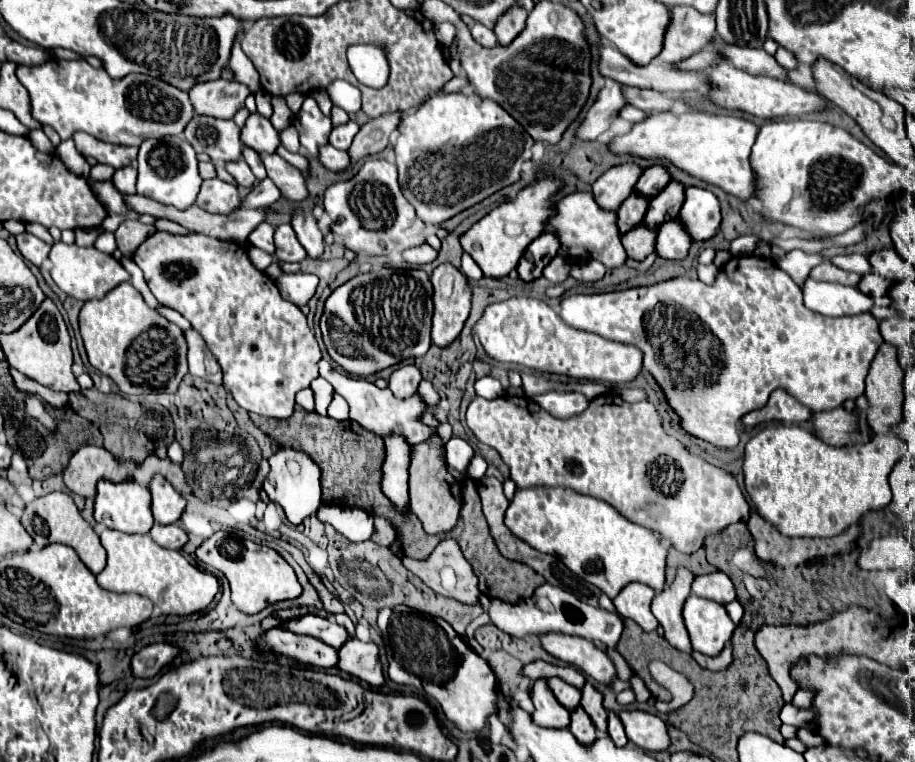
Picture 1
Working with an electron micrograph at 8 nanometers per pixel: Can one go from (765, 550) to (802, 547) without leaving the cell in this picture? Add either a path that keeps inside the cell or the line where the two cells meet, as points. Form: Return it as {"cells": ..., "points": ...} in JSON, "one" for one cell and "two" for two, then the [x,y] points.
{"cells":"one","points":[[783,545]]}

